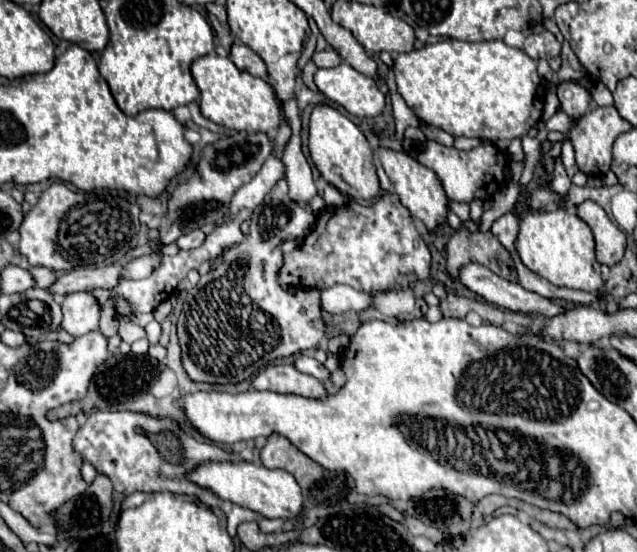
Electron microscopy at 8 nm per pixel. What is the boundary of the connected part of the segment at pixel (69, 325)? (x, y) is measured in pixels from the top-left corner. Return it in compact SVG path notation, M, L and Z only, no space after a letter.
M72 292L62 298L62 328L72 336L84 336L98 328L102 308L90 292Z

